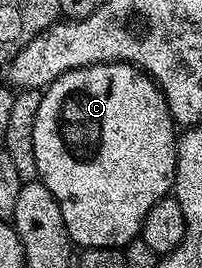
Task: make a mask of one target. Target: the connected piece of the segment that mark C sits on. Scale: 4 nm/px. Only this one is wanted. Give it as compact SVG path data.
M92 64L76 68L70 72L64 72L55 82L44 89L39 102L39 114L35 118L35 162L37 163L37 175L41 183L55 194L59 202L59 210L63 210L63 223L67 226L67 234L72 238L78 249L86 248L120 248L138 239L141 235L143 218L155 202L173 192L173 179L177 176L177 141L178 133L175 131L175 121L169 112L165 101L165 95L161 88L149 75L134 66L134 64Z

